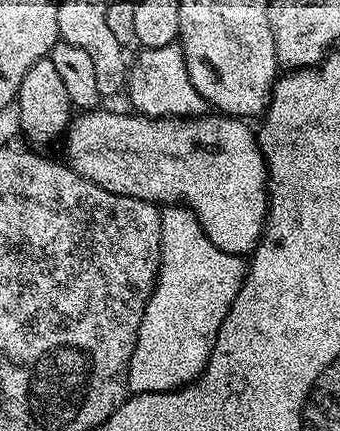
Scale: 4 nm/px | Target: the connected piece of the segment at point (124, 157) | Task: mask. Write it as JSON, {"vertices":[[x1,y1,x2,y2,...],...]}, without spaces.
{"vertices":[[94,108,81,113,70,121,67,133,64,135,65,154,67,165,71,167,79,176,99,184,99,188,107,188,107,192,116,194,126,194,129,198,138,198,144,202,154,204,180,204,188,206,193,214,201,222,201,227,207,232,209,239,219,249,229,251,232,254,242,256,256,251,257,244,261,240,267,225,267,215,269,213,269,199,267,197,267,163,265,155,261,153,261,145,257,143,257,134,249,131,248,121,231,118,220,112,206,112,200,116,170,116,167,118,146,118,144,114,128,112,129,114,116,114,113,110,101,110]]}

